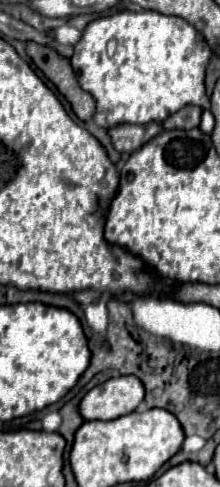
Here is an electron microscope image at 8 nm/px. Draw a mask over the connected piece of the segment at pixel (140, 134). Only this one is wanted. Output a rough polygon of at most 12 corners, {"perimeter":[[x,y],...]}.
{"perimeter":[[161,123],[109,127],[113,147],[133,153],[157,133]]}

